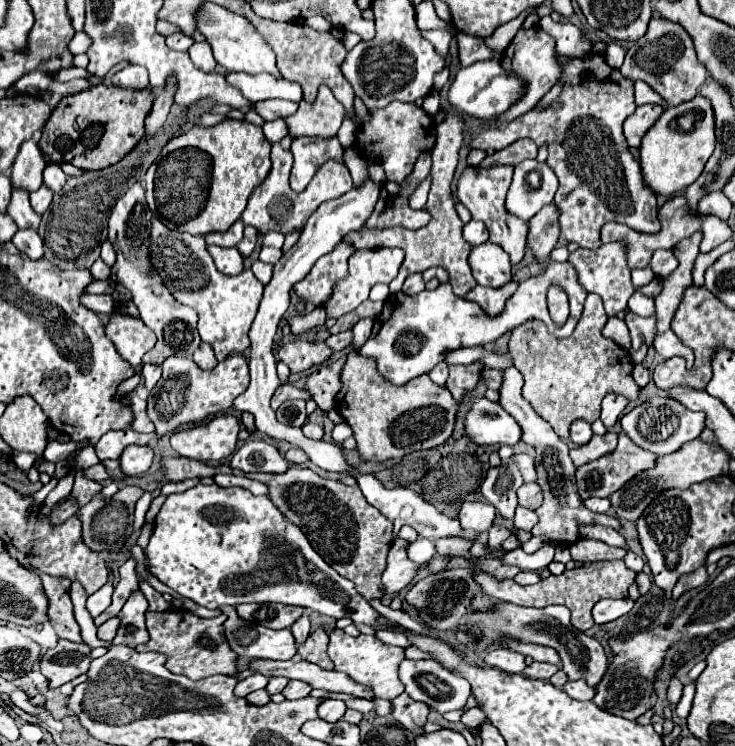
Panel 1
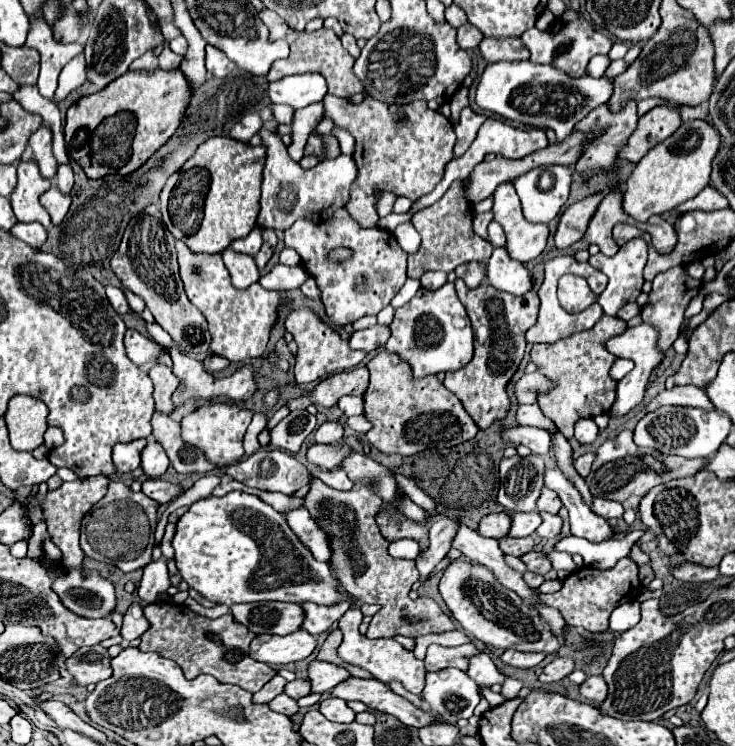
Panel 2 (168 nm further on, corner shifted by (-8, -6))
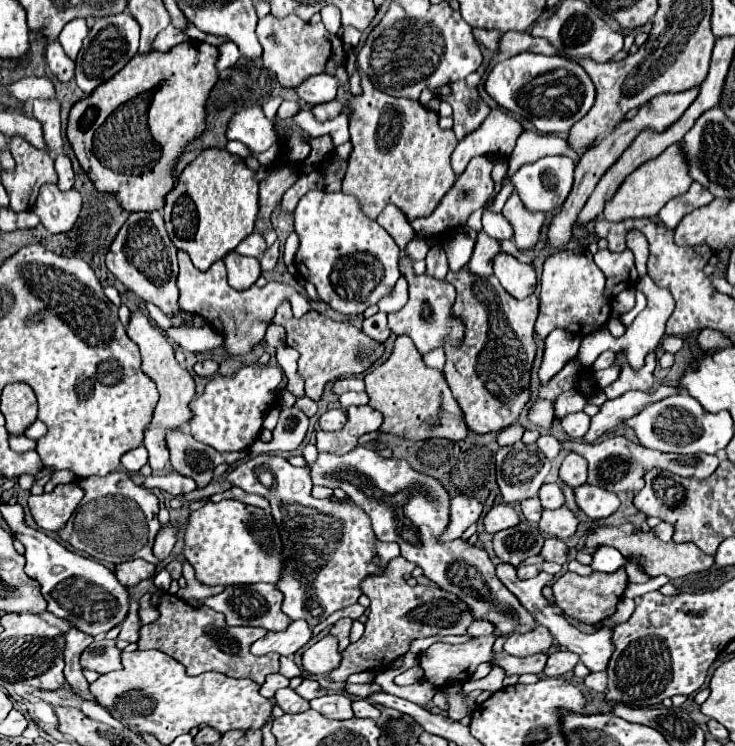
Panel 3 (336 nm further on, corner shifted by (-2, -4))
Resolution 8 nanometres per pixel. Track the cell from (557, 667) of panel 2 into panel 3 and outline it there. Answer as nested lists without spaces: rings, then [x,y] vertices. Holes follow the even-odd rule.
[[[557,651],[557,653],[551,653],[549,655],[549,661],[545,665],[545,671],[543,675],[547,677],[559,677],[559,675],[565,675],[569,671],[573,671],[573,667],[579,663],[579,657],[571,651]]]

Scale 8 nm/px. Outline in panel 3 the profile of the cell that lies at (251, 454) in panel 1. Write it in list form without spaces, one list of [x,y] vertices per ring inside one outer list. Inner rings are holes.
[[[257,455],[251,457],[249,461],[237,465],[227,473],[227,479],[235,483],[237,487],[245,489],[247,493],[257,493],[265,497],[271,503],[271,515],[277,523],[281,543],[283,543],[283,571],[281,579],[277,581],[277,589],[283,593],[283,613],[295,621],[295,619],[305,619],[311,627],[325,621],[331,613],[345,609],[361,597],[361,581],[369,575],[381,575],[387,567],[387,563],[395,557],[399,557],[399,545],[395,543],[383,543],[375,537],[371,519],[367,513],[355,505],[353,501],[329,501],[329,499],[315,499],[311,495],[311,477],[307,473],[307,467],[293,467],[289,465],[287,459],[279,455]],[[263,471],[269,471],[275,477],[275,487],[265,487],[259,481],[259,475]]]

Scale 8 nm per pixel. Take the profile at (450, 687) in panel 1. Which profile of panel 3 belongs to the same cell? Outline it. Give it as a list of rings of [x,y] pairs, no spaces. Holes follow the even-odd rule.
[[[447,685],[447,687],[441,687],[445,693],[447,693],[447,699],[449,699],[449,711],[447,711],[447,717],[449,719],[463,719],[469,715],[471,709],[475,709],[475,697],[477,697],[477,691],[473,691],[471,695],[463,697],[459,693],[461,685]]]

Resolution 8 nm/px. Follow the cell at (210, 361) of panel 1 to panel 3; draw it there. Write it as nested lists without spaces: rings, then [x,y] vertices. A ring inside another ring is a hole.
[[[211,359],[199,361],[199,363],[195,363],[195,367],[193,367],[193,371],[195,371],[197,375],[207,375],[207,377],[215,375],[215,373],[217,373],[217,369],[219,369],[219,365],[217,365],[215,361],[211,361]]]

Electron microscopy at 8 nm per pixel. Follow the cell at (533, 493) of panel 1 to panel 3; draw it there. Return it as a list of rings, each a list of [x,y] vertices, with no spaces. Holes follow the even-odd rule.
[[[545,483],[539,489],[539,499],[541,499],[543,509],[559,509],[565,503],[565,495],[559,483]]]

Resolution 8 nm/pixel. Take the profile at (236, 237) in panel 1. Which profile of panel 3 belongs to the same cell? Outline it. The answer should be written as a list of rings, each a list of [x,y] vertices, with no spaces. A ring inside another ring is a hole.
[[[251,233],[245,241],[239,243],[239,247],[235,249],[239,255],[247,255],[247,257],[261,257],[265,251],[265,239],[261,233]]]

